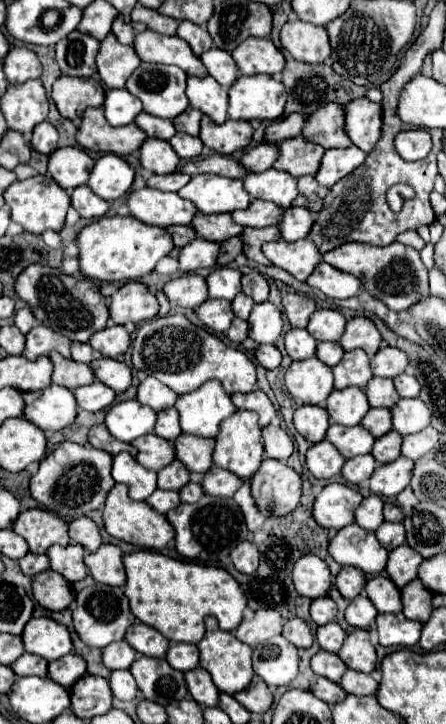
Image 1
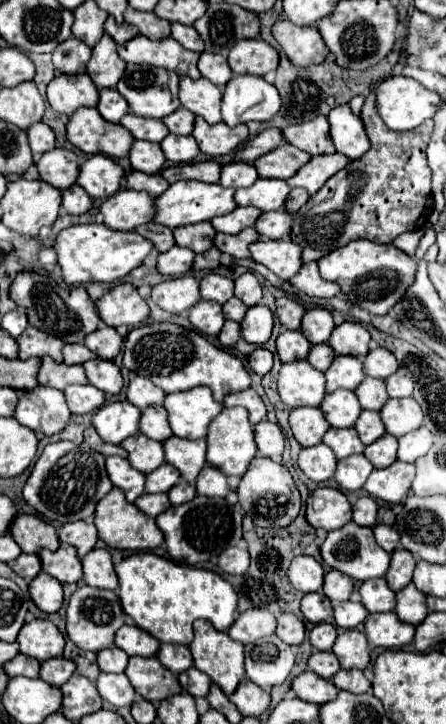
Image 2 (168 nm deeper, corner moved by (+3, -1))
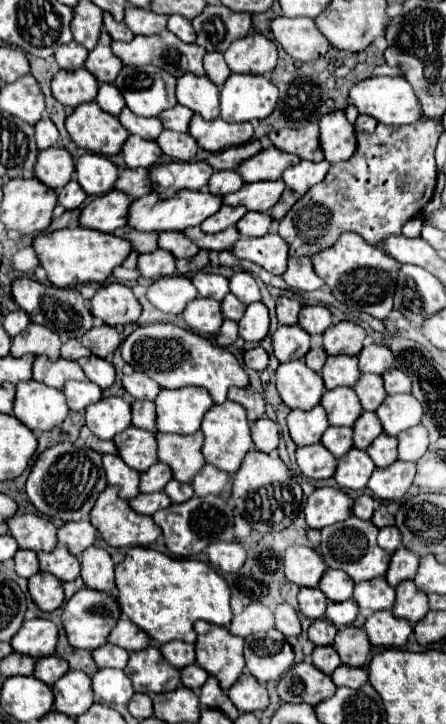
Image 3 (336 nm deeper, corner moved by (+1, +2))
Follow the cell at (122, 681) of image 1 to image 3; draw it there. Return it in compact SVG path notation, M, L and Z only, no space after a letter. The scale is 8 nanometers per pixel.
M104 668L92 676L92 690L96 698L104 704L128 704L134 694L130 686L130 678L126 678L124 670Z

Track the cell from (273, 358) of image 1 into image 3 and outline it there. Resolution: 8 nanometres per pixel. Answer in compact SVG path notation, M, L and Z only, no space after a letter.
M252 348L244 352L244 364L256 372L262 372L268 366L268 352L264 348Z

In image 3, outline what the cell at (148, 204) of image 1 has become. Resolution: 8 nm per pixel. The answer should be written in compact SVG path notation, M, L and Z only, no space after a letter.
M110 190L94 198L86 208L80 212L80 226L100 230L100 232L114 232L116 228L126 224L126 210L130 206L130 198L118 190Z

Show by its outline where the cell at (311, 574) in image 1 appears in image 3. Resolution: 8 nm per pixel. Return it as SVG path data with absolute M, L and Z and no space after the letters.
M290 546L284 556L284 574L296 586L316 588L326 564L318 552L308 546Z

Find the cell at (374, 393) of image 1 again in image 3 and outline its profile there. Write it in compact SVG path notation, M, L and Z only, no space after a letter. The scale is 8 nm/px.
M360 374L358 382L354 384L354 390L356 390L364 410L376 410L382 404L382 400L386 398L386 390L384 390L382 378L378 374Z

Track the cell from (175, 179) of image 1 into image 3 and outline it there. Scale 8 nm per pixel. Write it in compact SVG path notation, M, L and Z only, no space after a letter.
M124 168L118 174L118 182L114 184L114 190L120 190L128 194L130 200L140 198L142 194L150 192L150 174L146 168Z

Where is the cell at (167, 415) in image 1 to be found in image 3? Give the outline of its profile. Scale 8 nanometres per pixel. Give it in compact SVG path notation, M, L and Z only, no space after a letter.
M134 400L132 402L132 424L136 428L144 428L144 430L156 432L156 410L154 410L154 402Z

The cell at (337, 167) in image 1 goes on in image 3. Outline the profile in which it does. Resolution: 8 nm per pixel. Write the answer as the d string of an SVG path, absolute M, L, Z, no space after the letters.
M302 160L300 164L284 170L282 180L284 180L286 188L290 188L294 194L302 196L302 194L306 194L314 184L318 184L318 182L324 180L328 168L330 168L330 164L328 164L326 160L322 160L322 162L318 162L318 164Z

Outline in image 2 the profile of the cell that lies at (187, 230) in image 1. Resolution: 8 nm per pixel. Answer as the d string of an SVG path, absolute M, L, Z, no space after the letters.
M148 223L148 225L140 225L140 229L136 229L142 237L150 239L154 243L154 249L158 249L160 253L162 251L168 251L172 245L176 245L176 239L174 239L174 231L166 225L160 225L160 223Z

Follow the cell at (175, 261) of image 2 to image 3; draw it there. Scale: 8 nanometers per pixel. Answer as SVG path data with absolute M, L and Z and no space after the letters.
M154 250L150 254L138 256L138 272L144 278L160 278L172 276L176 272L176 260L166 254L166 250Z

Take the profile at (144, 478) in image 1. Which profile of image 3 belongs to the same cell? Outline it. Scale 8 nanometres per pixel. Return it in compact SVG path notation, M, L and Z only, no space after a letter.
M104 454L102 456L102 464L106 470L106 478L110 486L118 486L120 492L118 496L122 500L132 500L140 490L138 490L138 482L140 482L140 474L132 468L128 468L120 456L116 454Z

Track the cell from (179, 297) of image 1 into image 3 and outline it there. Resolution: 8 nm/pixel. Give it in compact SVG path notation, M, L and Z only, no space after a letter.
M188 276L158 278L146 292L146 298L166 314L180 314L190 300L198 296L198 290Z

